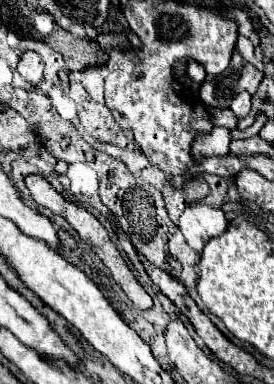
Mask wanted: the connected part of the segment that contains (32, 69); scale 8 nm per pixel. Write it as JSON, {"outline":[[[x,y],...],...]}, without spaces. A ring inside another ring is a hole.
{"outline":[[[28,50],[28,52],[22,54],[22,58],[20,58],[16,70],[18,70],[30,84],[42,82],[44,64],[42,64],[42,58],[40,58],[36,52],[32,52],[32,50]]]}

